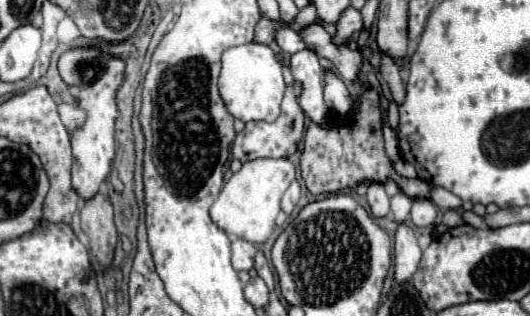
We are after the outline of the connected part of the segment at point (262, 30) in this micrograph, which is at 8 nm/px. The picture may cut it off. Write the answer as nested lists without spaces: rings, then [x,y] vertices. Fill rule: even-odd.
[[[263,18],[263,20],[257,24],[257,28],[255,28],[255,40],[253,40],[253,42],[271,44],[273,34],[275,34],[275,30],[277,30],[279,26],[283,26],[281,20],[265,20],[265,18]]]

